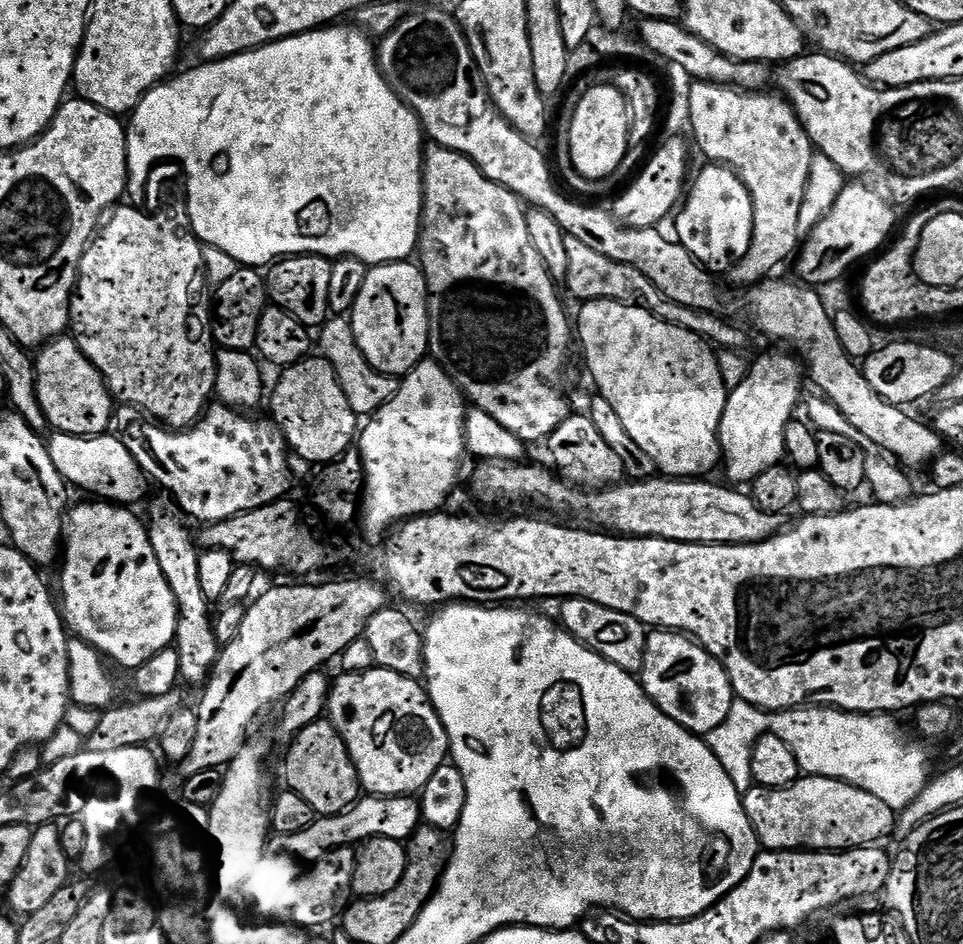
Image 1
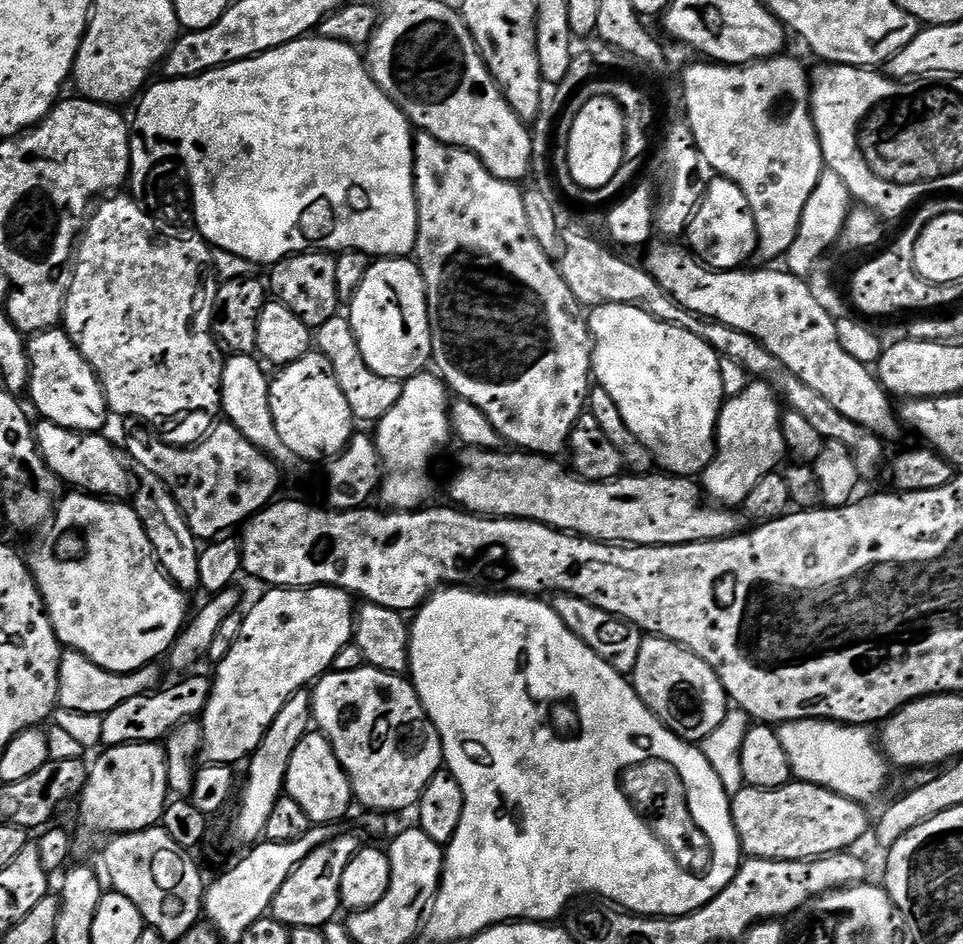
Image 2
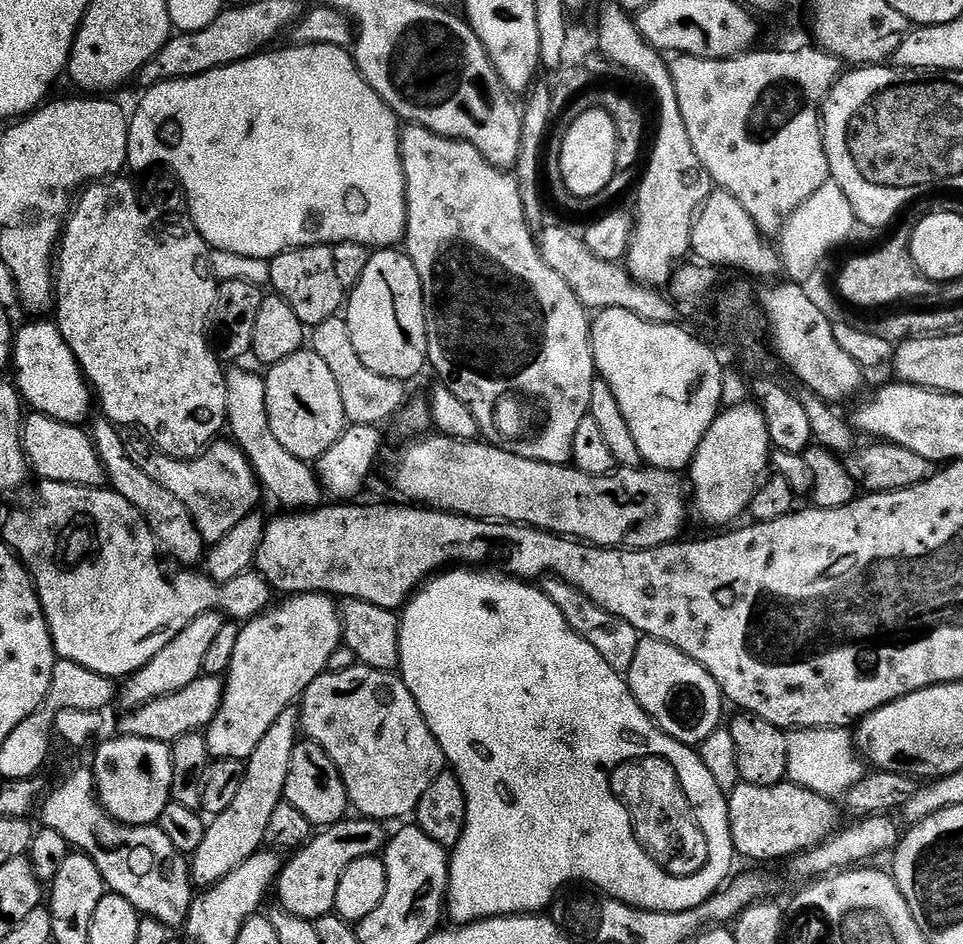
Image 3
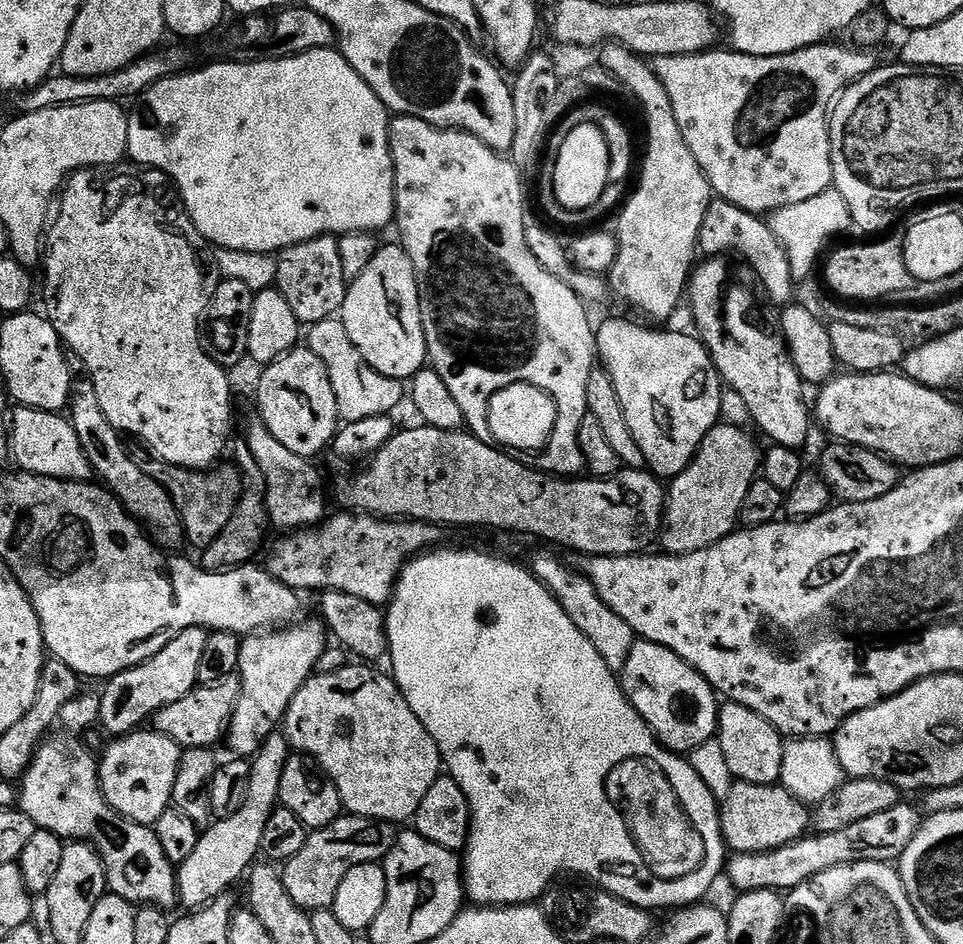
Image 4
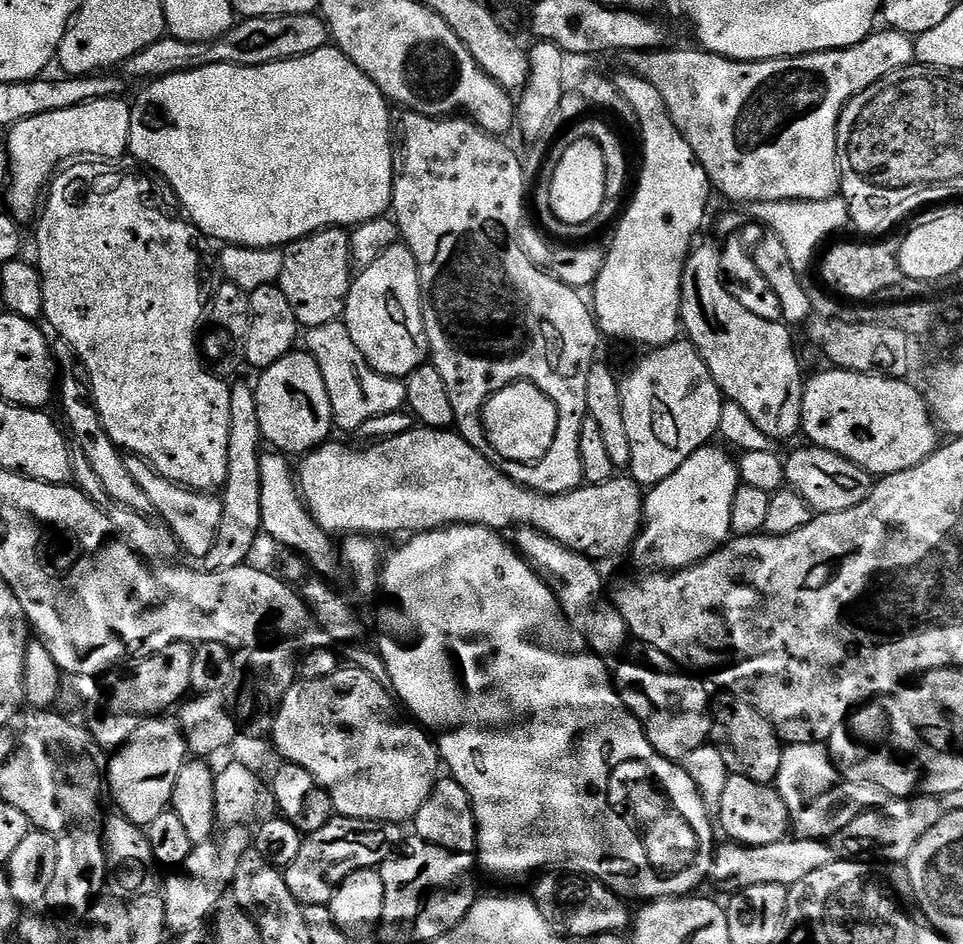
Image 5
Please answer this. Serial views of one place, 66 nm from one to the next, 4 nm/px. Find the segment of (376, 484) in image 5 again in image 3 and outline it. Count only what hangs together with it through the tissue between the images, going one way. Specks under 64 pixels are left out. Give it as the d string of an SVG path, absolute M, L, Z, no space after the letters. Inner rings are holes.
M431 434L425 440L420 440L412 445L400 456L400 465L396 468L396 477L392 484L401 501L413 506L425 508L437 508L440 512L453 512L459 516L469 516L475 520L495 520L502 524L525 524L528 528L537 528L543 532L553 532L556 536L566 536L569 540L578 540L585 544L591 544L594 548L657 548L663 544L670 544L681 539L680 531L684 528L684 512L686 516L686 492L680 489L680 484L671 472L661 472L660 469L651 466L638 468L621 467L613 470L606 476L591 476L581 472L575 466L567 464L551 464L550 462L538 462L530 458L522 458L518 454L508 452L504 448L498 448L494 444L475 440L455 440L449 436Z

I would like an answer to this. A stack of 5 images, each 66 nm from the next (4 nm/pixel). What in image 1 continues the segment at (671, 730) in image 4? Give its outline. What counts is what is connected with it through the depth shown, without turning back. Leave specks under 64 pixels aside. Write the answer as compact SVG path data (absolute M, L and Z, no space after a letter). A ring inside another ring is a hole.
M652 630L648 633L642 670L638 673L646 694L678 726L704 738L722 718L730 714L734 699L732 683L726 670L691 636L682 632Z

